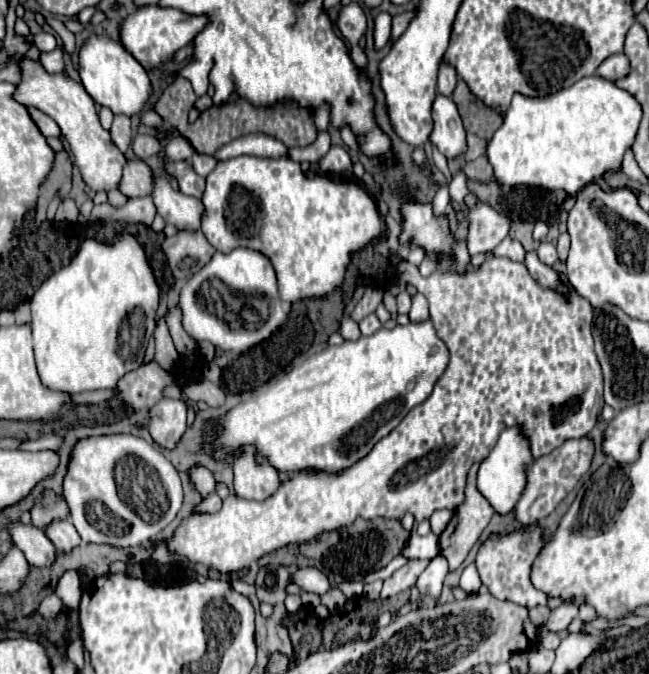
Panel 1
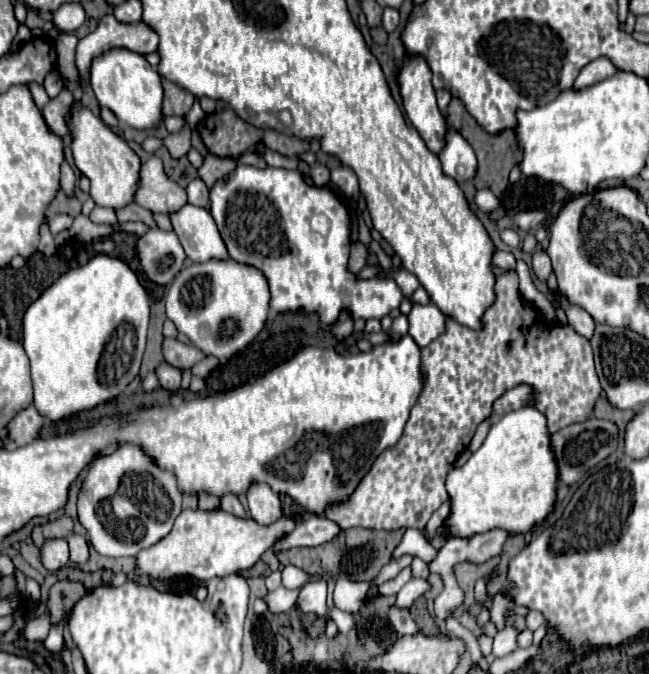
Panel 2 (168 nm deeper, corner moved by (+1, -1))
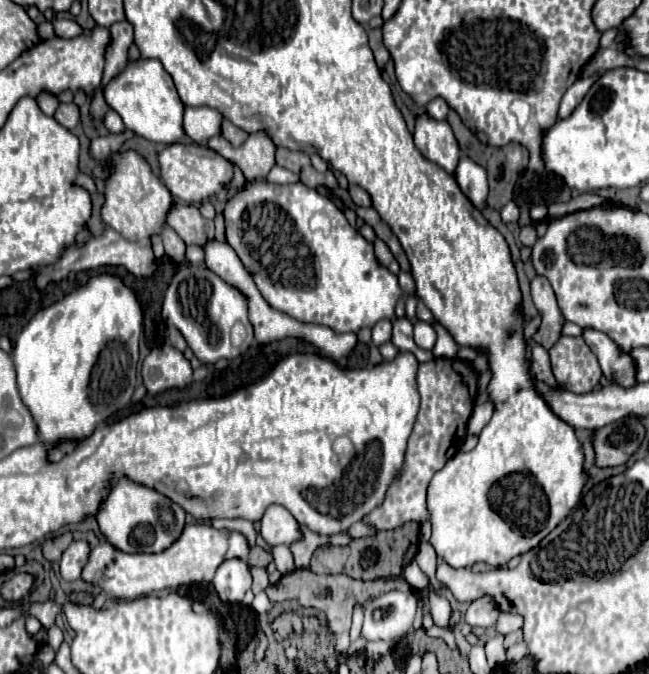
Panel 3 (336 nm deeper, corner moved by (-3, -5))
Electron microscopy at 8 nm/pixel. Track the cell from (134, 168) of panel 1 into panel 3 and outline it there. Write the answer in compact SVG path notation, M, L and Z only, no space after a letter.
M173 202L167 212L167 224L181 236L185 244L201 246L205 240L213 238L213 220L205 220L197 206Z

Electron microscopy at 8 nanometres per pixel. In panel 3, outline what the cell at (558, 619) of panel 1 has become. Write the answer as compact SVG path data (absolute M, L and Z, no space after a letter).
M501 614L497 620L497 632L509 634L523 628L523 618L519 614Z

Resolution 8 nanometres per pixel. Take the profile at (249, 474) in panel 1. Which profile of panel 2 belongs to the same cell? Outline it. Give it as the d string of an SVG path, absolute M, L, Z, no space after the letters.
M253 484L247 492L247 502L251 518L263 526L273 524L277 518L283 516L279 496L267 484Z

